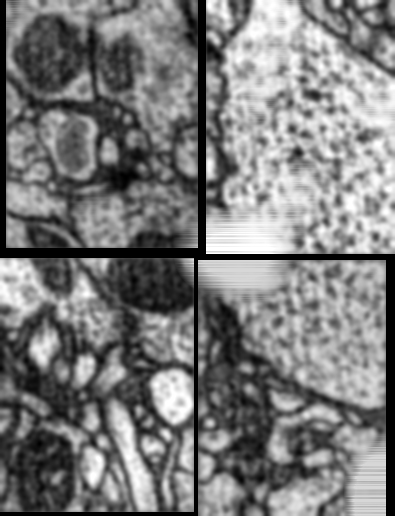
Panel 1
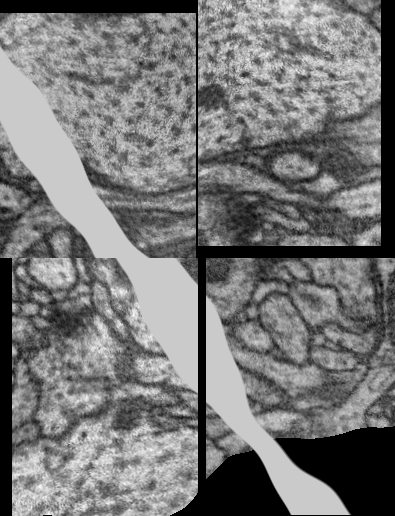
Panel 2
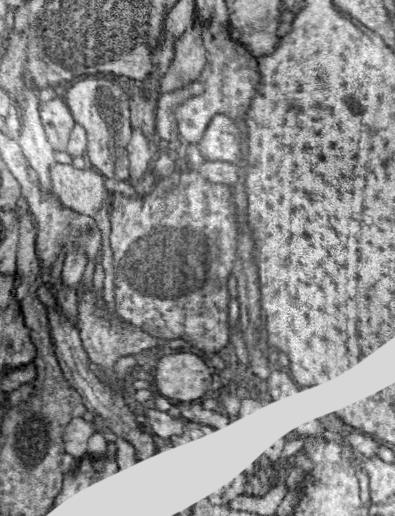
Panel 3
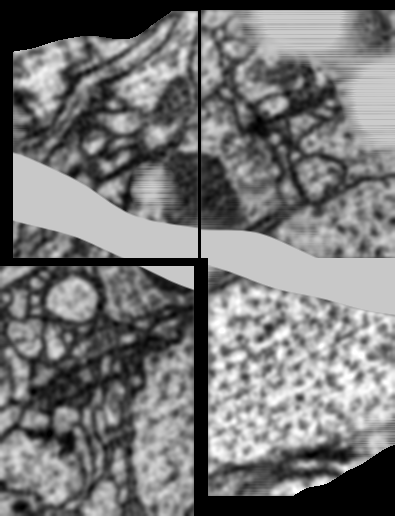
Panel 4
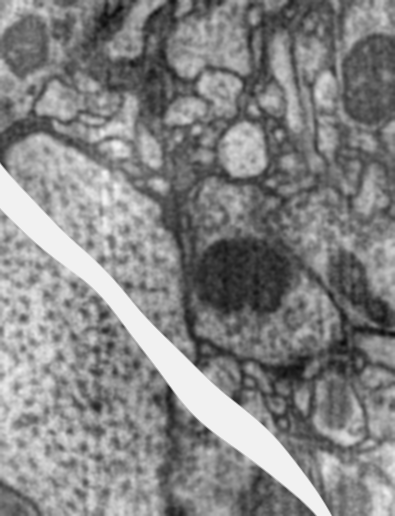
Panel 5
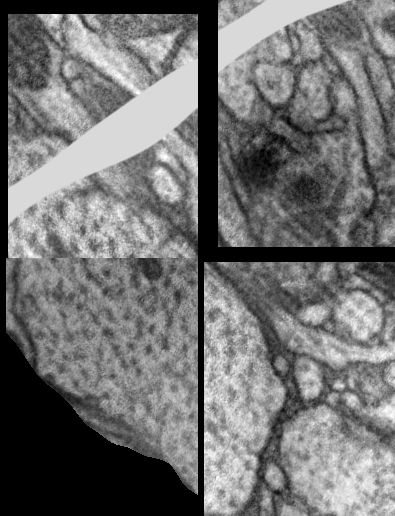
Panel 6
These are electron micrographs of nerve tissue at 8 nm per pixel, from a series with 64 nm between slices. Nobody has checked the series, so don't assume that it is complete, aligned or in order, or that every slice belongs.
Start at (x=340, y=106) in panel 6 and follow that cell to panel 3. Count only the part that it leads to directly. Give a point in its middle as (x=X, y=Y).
(x=72, y=273)

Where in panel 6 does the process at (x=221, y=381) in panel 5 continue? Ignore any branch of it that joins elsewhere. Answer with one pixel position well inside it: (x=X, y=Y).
(x=161, y=181)

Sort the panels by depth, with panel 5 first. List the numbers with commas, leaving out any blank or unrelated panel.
5, 1, 4, 3, 2, 6

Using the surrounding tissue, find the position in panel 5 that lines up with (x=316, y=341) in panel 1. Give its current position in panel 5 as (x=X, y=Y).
(x=88, y=206)

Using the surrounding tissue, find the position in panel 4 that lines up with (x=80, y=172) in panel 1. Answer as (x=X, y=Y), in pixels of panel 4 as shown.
(x=248, y=84)

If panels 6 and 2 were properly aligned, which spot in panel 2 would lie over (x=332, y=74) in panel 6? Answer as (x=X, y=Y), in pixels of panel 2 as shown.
(x=287, y=349)

